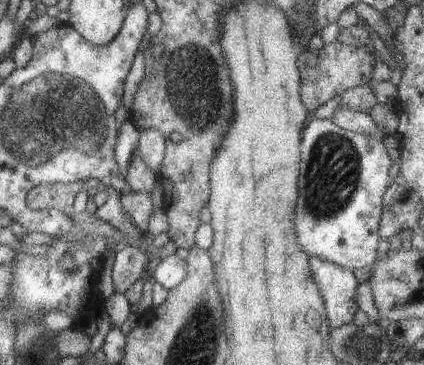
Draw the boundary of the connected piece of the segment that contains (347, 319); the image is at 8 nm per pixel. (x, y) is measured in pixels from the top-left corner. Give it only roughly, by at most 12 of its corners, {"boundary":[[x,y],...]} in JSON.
{"boundary":[[319,257],[308,263],[329,328],[358,310],[353,272]]}

